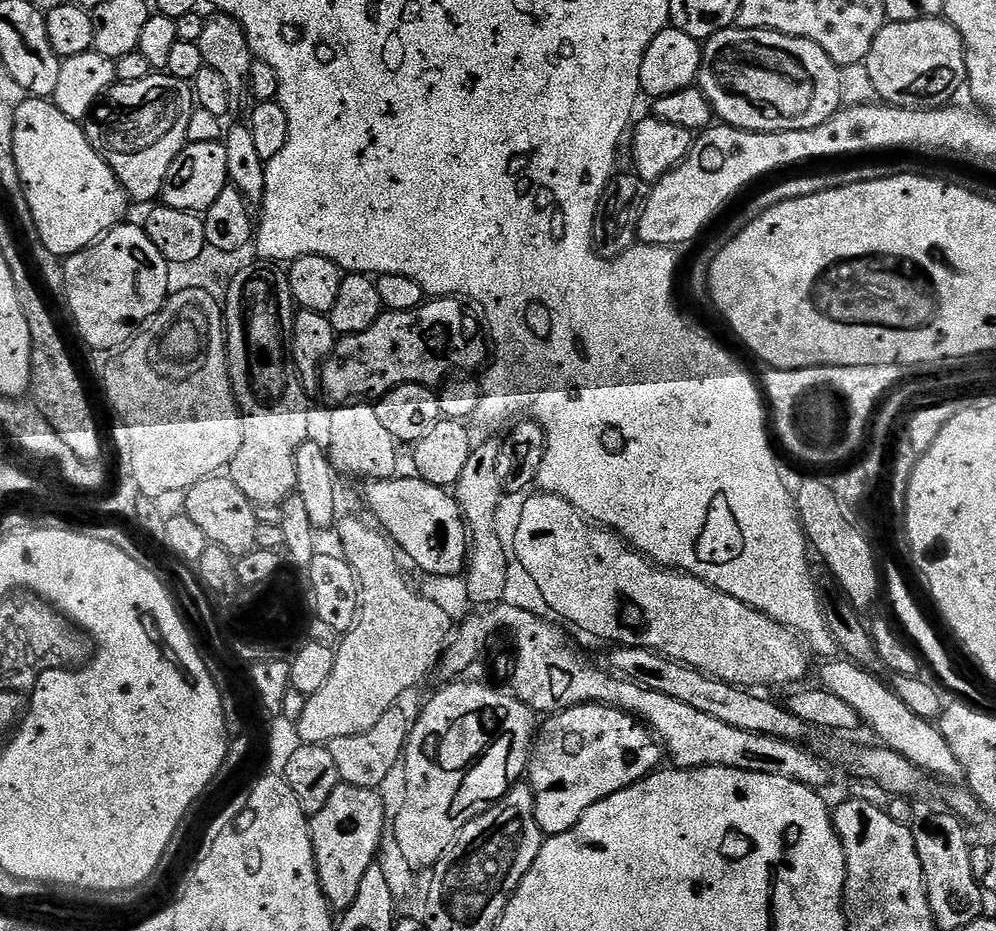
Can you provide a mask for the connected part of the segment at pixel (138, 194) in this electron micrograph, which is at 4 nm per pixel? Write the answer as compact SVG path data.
M153 74L142 82L129 84L115 83L108 89L100 103L92 110L86 121L88 141L98 150L98 154L114 170L120 185L133 201L152 200L161 195L170 166L180 157L184 145L188 143L190 118L194 111L194 93L191 83L167 74Z

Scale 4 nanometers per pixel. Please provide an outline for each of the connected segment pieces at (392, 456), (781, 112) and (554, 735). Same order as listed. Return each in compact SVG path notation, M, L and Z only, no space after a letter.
M352 402L347 406L333 407L328 420L328 444L326 451L337 473L348 476L365 476L365 481L390 480L397 475L396 448L398 442L382 426L375 407L364 402Z
M733 26L714 34L703 45L700 54L698 87L710 102L715 119L725 125L747 132L789 132L822 126L840 111L842 82L840 68L828 57L826 50L809 40Z
M575 704L545 720L535 737L526 769L536 803L536 821L545 837L570 830L590 806L661 767L662 748L657 737L631 712L608 704Z

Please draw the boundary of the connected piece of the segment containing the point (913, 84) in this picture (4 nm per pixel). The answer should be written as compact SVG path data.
M943 18L885 23L878 38L874 38L874 46L870 46L866 63L877 97L885 105L898 108L923 110L951 105L968 78L964 39Z

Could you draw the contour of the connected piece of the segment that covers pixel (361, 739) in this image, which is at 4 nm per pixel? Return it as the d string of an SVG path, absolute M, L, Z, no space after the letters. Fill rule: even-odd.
M403 707L391 708L382 718L378 718L378 723L370 726L362 734L346 734L342 738L334 738L328 743L330 755L334 758L334 766L338 766L338 774L341 781L350 786L359 788L379 789L380 784L388 780L388 775L392 771L397 771L401 763L404 747L408 745L408 734L410 731L410 716L402 710Z

